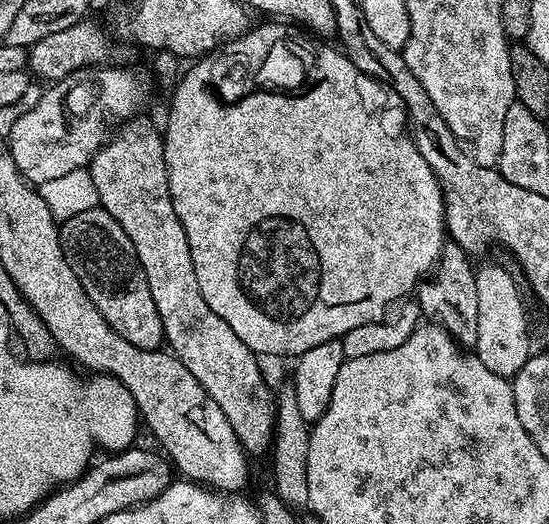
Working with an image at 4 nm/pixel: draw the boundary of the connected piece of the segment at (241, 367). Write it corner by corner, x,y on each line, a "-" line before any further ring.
134,123
123,124
122,126
126,126
118,134
115,132
107,140
88,166
92,175
92,183
96,183
98,205
104,211
108,211
108,215
112,215
112,219
116,219
116,223
120,223
120,227
124,227
124,235
128,235
128,239
132,239
132,247
136,247
136,255
140,259
140,267
144,271
148,291
152,291
152,303
156,303
156,311
160,311
162,336
169,352
178,357
180,363
184,363
184,367
188,367
188,371
192,371
192,375
196,375
196,379
200,379
200,387
204,387
204,391
208,391
208,395
212,399
216,399
216,407
220,407
220,411
224,411
228,423
232,423
232,431
236,431
236,439
241,443
247,454
254,455
254,453
262,452
265,454
271,448
274,439
275,410
272,408
271,398
269,401
266,397
258,397
258,392
262,389
262,369
258,366
259,358
247,345
240,343
240,339
236,339
236,331
232,331
232,327
228,327
228,323
224,323
224,319
220,319
220,315
216,315
216,311
212,311
212,307
208,307
208,303
204,303
204,295
200,295
200,283
196,283
196,267
192,267
192,251
188,251
188,235
184,235
184,227
180,227
180,219
176,219
176,211
172,207
172,195
168,187
168,167
166,166
166,156
164,155
164,137
159,126
157,129
154,125
130,124

